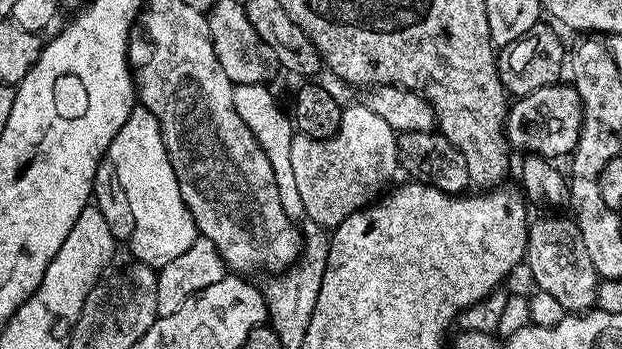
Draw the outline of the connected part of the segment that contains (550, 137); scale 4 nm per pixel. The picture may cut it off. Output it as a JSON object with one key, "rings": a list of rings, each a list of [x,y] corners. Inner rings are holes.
{"rings":[[[555,84],[544,88],[536,88],[536,92],[519,97],[515,101],[518,103],[515,106],[513,103],[509,107],[506,116],[506,138],[515,151],[529,151],[531,155],[541,155],[549,160],[558,160],[561,154],[566,154],[565,156],[573,155],[582,127],[582,97],[578,95],[577,85],[562,85]]]}

